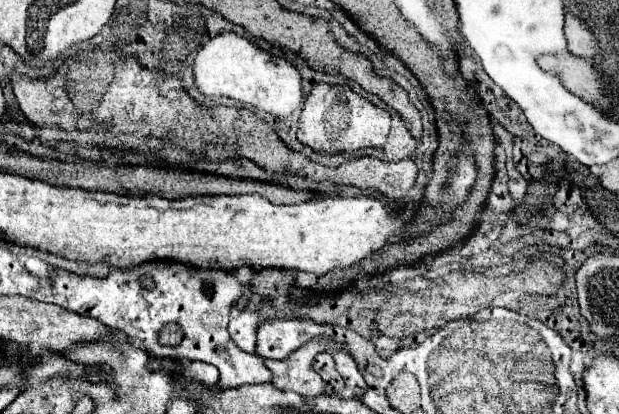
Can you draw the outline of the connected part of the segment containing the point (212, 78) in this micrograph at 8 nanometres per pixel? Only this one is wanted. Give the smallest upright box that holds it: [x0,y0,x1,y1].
[194,32,302,120]

